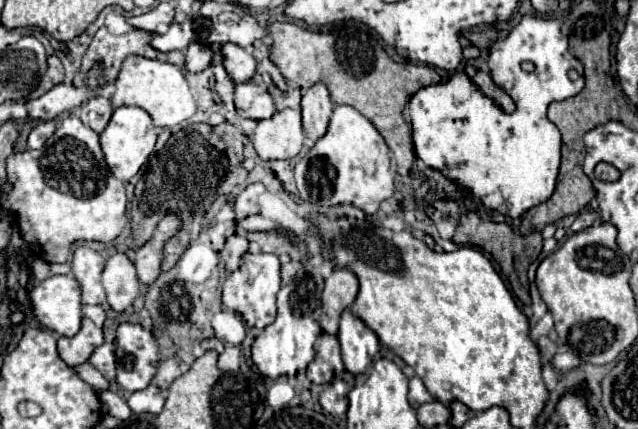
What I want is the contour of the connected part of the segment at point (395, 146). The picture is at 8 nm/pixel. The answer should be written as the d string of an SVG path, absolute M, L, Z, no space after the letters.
M350 21L328 33L314 33L294 23L272 23L270 35L274 39L270 59L278 65L290 87L304 91L322 81L336 105L352 105L374 123L378 133L386 139L400 175L406 175L412 169L416 153L402 109L416 91L442 81L434 69L392 61L386 55L380 37L362 23Z

